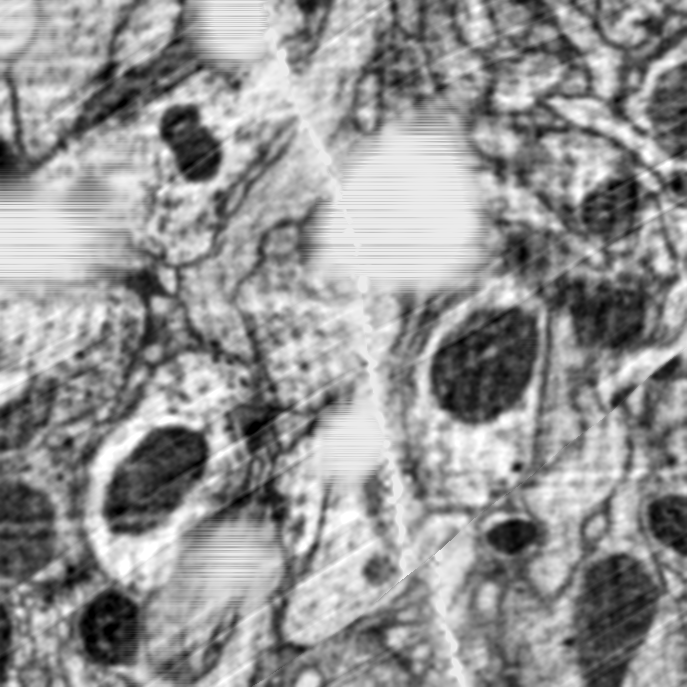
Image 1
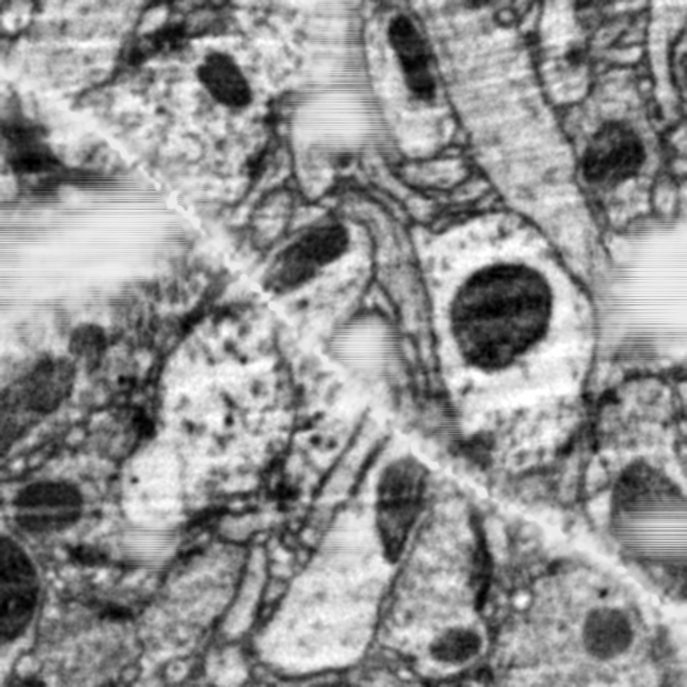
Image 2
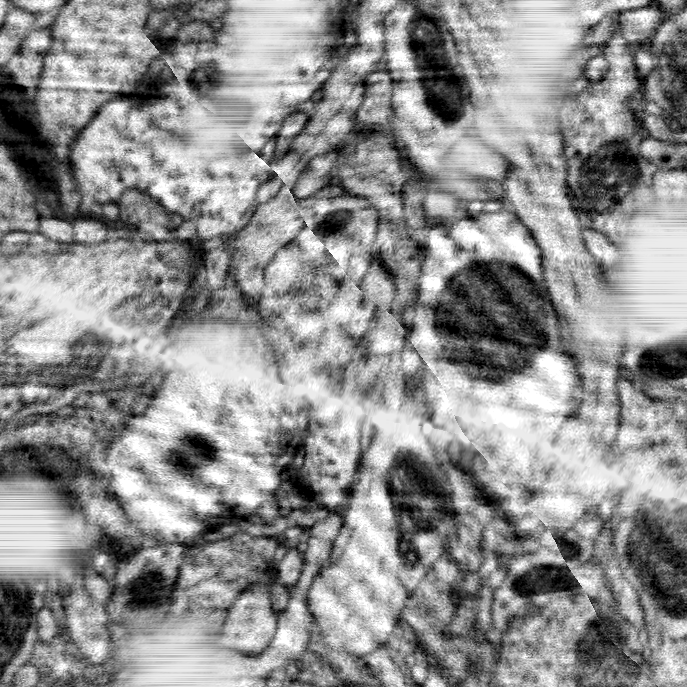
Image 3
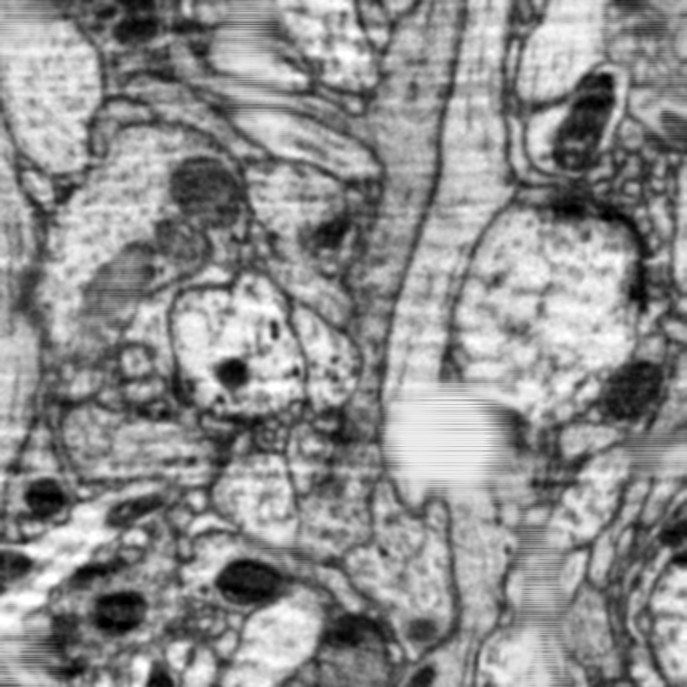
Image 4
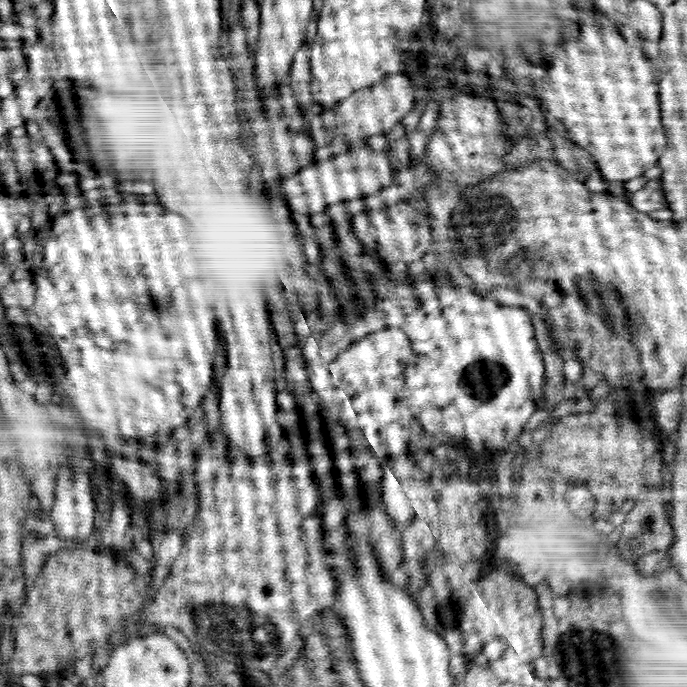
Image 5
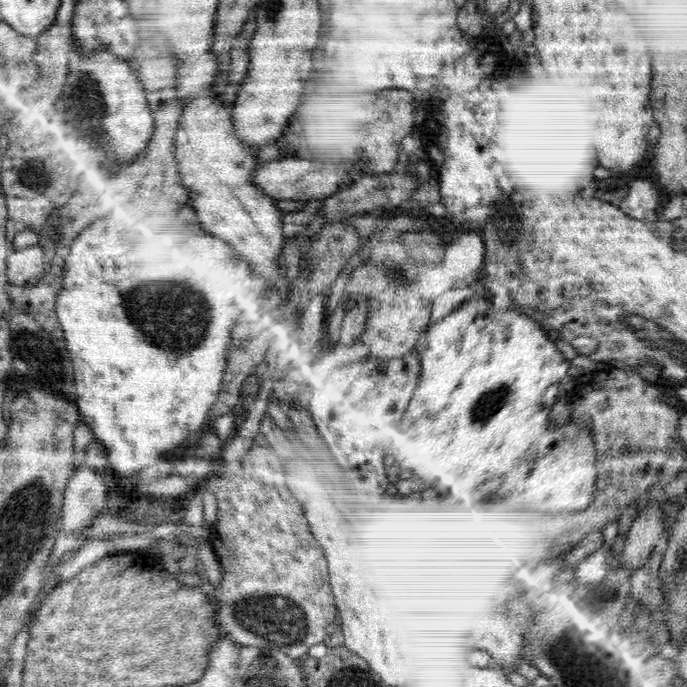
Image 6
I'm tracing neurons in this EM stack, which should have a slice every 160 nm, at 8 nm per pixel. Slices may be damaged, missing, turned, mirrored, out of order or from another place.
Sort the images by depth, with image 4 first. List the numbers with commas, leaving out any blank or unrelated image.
4, 5, 6, 2, 3, 1

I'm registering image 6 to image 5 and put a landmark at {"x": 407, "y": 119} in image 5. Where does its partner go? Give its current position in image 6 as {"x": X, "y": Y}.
{"x": 427, "y": 114}

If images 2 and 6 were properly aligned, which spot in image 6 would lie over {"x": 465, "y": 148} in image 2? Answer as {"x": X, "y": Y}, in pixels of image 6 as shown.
{"x": 213, "y": 164}

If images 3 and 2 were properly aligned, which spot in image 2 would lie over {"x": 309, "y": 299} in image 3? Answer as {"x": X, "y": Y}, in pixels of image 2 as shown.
{"x": 299, "y": 291}

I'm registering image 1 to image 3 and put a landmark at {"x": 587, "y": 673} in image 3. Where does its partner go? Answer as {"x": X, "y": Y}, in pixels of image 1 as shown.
{"x": 602, "y": 608}

